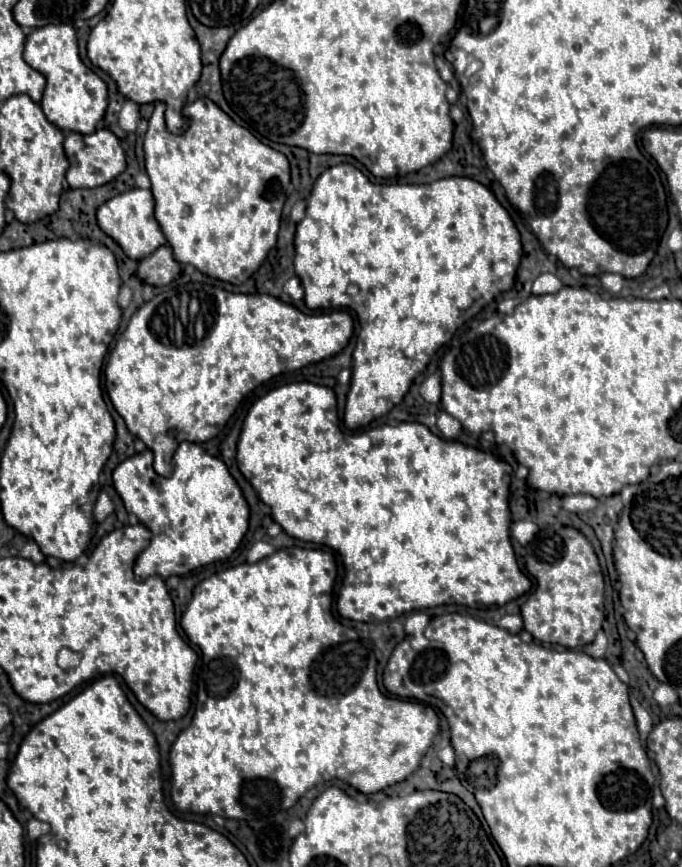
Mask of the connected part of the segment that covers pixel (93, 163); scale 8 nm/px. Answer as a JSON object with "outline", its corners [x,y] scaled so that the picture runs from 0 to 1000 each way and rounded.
{"outline":[[[155,148],[141,150],[135,155],[114,155],[103,152],[94,164],[97,180],[103,185],[103,194],[97,201],[97,208],[103,217],[141,217],[161,208],[167,208],[173,201],[185,196],[185,178],[176,168],[176,161]]]}

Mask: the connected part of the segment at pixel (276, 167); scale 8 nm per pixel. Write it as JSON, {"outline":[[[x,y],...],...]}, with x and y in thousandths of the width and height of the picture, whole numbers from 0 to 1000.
{"outline":[[[290,113],[282,120],[273,120],[270,134],[276,136],[276,148],[261,157],[246,152],[240,127],[240,118],[229,118],[211,161],[214,198],[229,231],[229,254],[264,304],[282,304],[311,321],[355,328],[381,309],[405,281],[419,217],[425,215],[422,182],[384,166],[364,148],[346,143],[308,113]]]}

